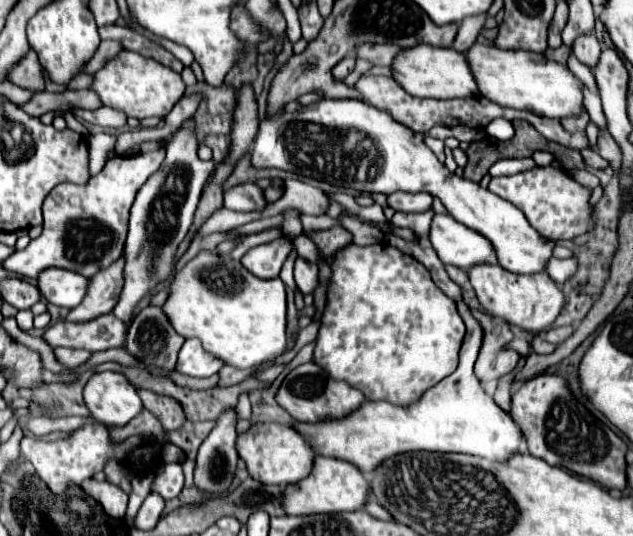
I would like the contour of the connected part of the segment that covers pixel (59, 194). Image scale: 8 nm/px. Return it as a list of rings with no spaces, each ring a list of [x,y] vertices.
[[[164,150],[144,154],[116,156],[106,162],[104,170],[92,176],[86,184],[58,184],[44,200],[44,230],[24,250],[14,252],[4,260],[4,268],[28,278],[36,278],[46,268],[64,268],[92,278],[98,270],[108,268],[122,256],[122,246],[128,230],[128,212],[138,186],[146,182],[162,164]]]

